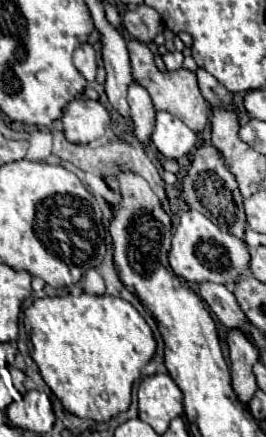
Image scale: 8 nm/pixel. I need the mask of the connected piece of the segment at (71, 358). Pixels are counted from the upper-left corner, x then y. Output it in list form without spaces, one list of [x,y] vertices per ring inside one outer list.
[[[81,293],[79,297],[45,297],[33,301],[33,305],[23,311],[23,315],[25,325],[29,325],[29,339],[33,345],[31,357],[37,363],[43,381],[69,413],[81,419],[109,421],[113,415],[129,409],[133,383],[139,379],[143,365],[155,353],[153,333],[129,301],[113,295],[87,293]]]

